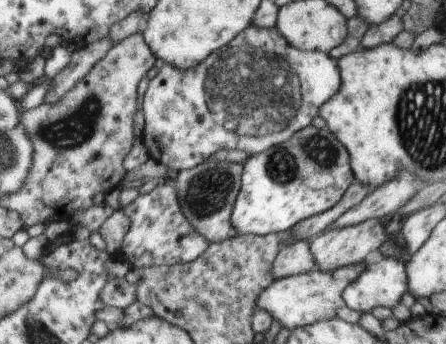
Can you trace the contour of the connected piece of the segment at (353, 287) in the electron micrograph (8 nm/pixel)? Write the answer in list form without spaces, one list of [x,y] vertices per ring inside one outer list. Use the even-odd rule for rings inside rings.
[[[377,255],[366,262],[364,271],[344,291],[345,305],[370,313],[376,306],[393,309],[406,292],[405,264],[396,257]]]

